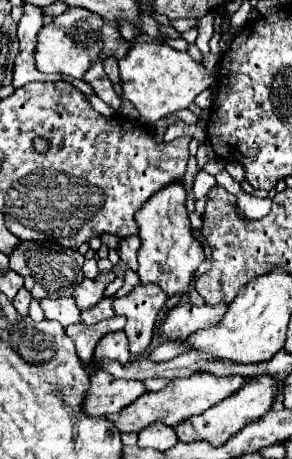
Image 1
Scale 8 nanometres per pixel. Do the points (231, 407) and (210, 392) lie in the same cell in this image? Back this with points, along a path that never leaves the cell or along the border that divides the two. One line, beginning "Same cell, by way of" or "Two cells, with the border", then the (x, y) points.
Two cells, with the border (173, 427), (186, 418), (203, 414), (212, 406), (216, 406), (222, 400), (241, 390), (241, 387), (248, 385), (251, 379)

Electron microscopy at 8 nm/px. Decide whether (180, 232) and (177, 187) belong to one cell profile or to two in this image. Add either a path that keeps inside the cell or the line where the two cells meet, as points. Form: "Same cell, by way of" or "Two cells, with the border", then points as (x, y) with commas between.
Same cell, by way of (171, 210)

